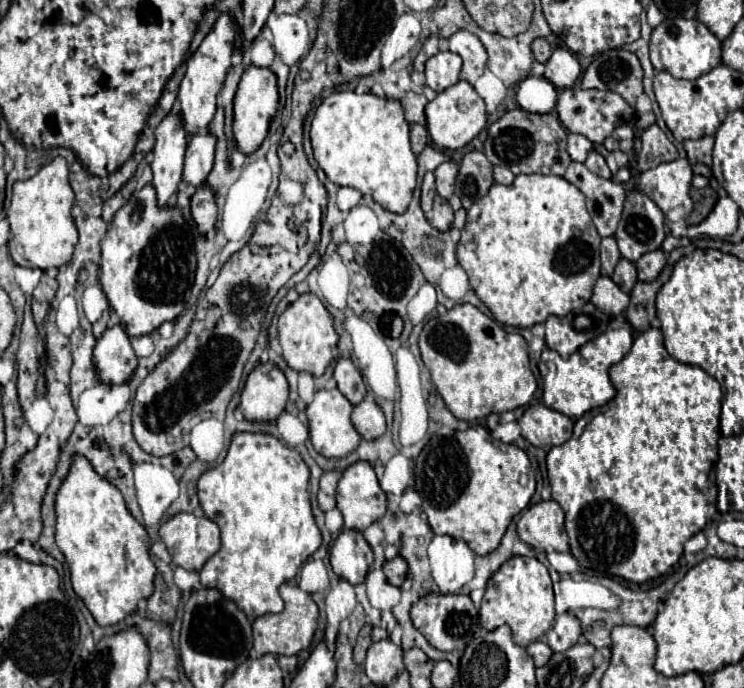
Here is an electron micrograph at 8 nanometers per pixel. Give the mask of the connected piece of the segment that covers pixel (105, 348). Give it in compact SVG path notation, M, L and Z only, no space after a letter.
M121 322L109 326L101 340L97 340L95 350L95 366L101 382L107 384L123 384L129 380L129 374L137 368L137 356L131 346L131 338L125 332Z

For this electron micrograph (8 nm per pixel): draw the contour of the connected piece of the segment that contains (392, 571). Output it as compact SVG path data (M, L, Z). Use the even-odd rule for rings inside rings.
M397 556L397 558L387 560L387 562L383 564L383 572L385 572L387 580L389 580L393 586L401 586L401 584L405 582L405 578L407 578L407 564L405 564L405 560L403 560L401 556Z

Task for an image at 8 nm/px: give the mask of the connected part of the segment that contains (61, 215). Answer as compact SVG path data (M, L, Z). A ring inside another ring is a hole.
M59 156L43 166L33 178L13 184L13 198L7 210L7 220L11 224L11 240L7 246L19 266L47 270L51 266L59 268L71 260L77 244L77 228L71 216L75 194L67 174L67 162Z

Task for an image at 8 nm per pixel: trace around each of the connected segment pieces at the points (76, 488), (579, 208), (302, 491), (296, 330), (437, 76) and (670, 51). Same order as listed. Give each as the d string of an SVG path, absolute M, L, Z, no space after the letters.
M75 456L69 476L55 498L57 546L69 564L75 594L85 602L99 626L113 626L137 610L141 598L153 594L155 564L149 558L149 534L125 506L121 492L93 472L89 460Z
M519 174L515 178L515 182L511 186L503 186L503 184L493 184L489 194L483 196L481 200L477 200L469 212L467 212L467 224L461 230L461 240L457 246L457 260L463 266L463 270L469 276L469 284L475 290L475 294L481 298L481 302L491 310L493 318L499 324L507 324L507 326L515 326L515 328L531 328L537 322L545 322L547 316L555 314L555 316L567 316L569 312L581 308L583 304L589 302L591 294L593 294L593 284L599 278L599 242L601 236L597 234L597 230L593 228L591 216L585 208L585 196L581 194L581 190L577 186L573 186L571 182L567 182L561 176L543 176L543 174Z
M239 432L239 434L235 434L235 436L233 436L233 442L231 442L231 446L229 446L229 452L227 452L227 456L225 456L225 460L223 460L223 464L217 466L217 468L207 470L207 472L199 478L199 484L197 484L197 486L199 486L199 502L201 502L201 508L203 508L203 514L205 514L209 520L213 520L213 522L221 528L221 548L219 548L219 552L217 552L215 556L211 556L211 558L205 562L205 566L201 568L201 572L199 572L201 586L203 586L203 588L217 588L227 600L233 600L233 602L245 612L245 616L247 616L249 620L255 620L255 618L259 618L259 616L263 616L263 614L277 614L277 612L283 610L283 600L281 600L281 596L279 596L279 586L281 586L283 582L293 580L295 574L299 572L301 564L321 546L321 532L319 532L319 528L317 528L317 524L315 524L315 518L313 518L313 514L311 514L311 502L309 502L307 484L309 484L309 468L307 468L307 464L303 462L303 458L299 456L297 450L287 448L285 444L281 444L277 438L273 438L273 436L269 436L269 434L253 434L253 432Z
M313 294L299 296L281 316L279 316L279 344L283 348L283 358L289 368L297 372L307 372L311 376L321 376L325 368L335 358L337 350L337 332L333 330L333 318L323 306L323 302Z
M439 52L431 56L425 64L425 84L435 92L443 92L459 80L461 58L453 56L453 52Z
M665 20L651 34L651 62L655 70L669 72L675 78L693 80L721 64L721 40L699 20Z

